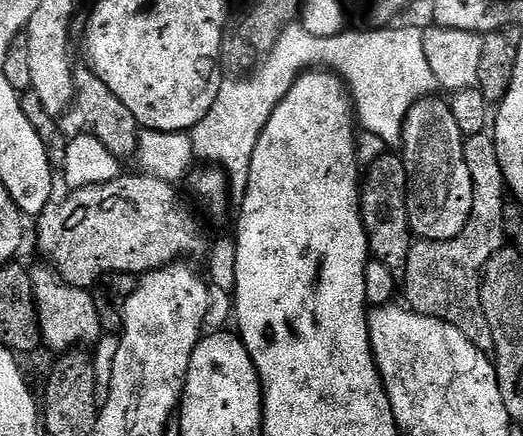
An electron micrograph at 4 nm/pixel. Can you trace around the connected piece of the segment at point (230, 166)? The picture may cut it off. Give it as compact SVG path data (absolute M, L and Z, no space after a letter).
M295 21L282 31L272 51L267 52L262 62L255 68L256 76L253 79L244 79L241 83L221 82L220 92L210 113L206 113L206 117L202 117L202 121L198 121L198 125L190 132L193 156L201 164L221 169L227 175L228 189L233 196L243 197L246 193L250 177L250 161L254 157L254 145L258 145L258 137L262 137L262 129L266 129L266 121L270 121L270 113L278 109L282 97L286 97L294 81L304 72L327 69L339 75L344 80L352 100L355 122L363 130L365 127L374 138L392 145L399 144L406 113L420 99L431 96L437 90L434 73L430 73L430 61L426 61L426 49L422 49L424 31L421 28L389 25L379 30L345 29L341 35L334 37L314 37L314 33L305 24L303 27L301 23Z

